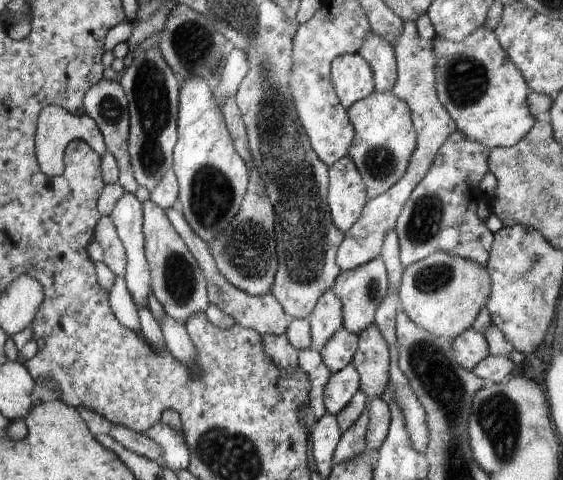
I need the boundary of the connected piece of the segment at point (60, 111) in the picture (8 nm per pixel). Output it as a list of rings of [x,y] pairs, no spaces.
[[[50,104],[45,106],[37,118],[37,126],[34,136],[35,157],[39,163],[39,169],[48,177],[59,176],[65,171],[64,152],[72,140],[85,141],[91,150],[94,150],[100,157],[106,152],[106,144],[103,140],[100,128],[97,123],[88,115],[73,116],[65,108]]]

